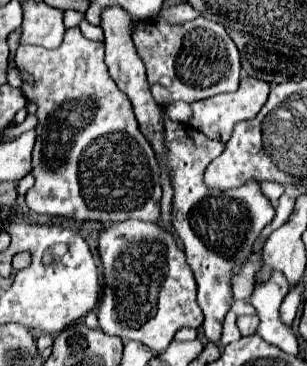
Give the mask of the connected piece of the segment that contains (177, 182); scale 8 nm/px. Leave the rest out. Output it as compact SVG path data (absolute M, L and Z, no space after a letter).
M164 119L164 135L166 135L168 151L170 151L168 153L168 167L172 169L172 187L174 187L174 203L172 203L174 205L174 221L172 223L174 223L178 239L182 239L182 243L184 243L186 261L192 267L194 277L196 277L198 305L204 311L204 323L202 323L204 335L210 343L222 347L222 343L220 343L222 323L224 323L224 317L228 313L228 301L232 297L230 275L232 275L232 271L238 271L240 265L252 255L260 231L274 219L274 207L262 195L258 183L248 183L240 189L232 189L232 191L226 191L226 193L222 193L218 189L208 189L204 185L204 181L202 181L204 169L208 167L208 163L214 157L218 157L224 151L222 141L212 141L204 133L200 133L192 127L184 127L184 123L168 123L168 119Z

